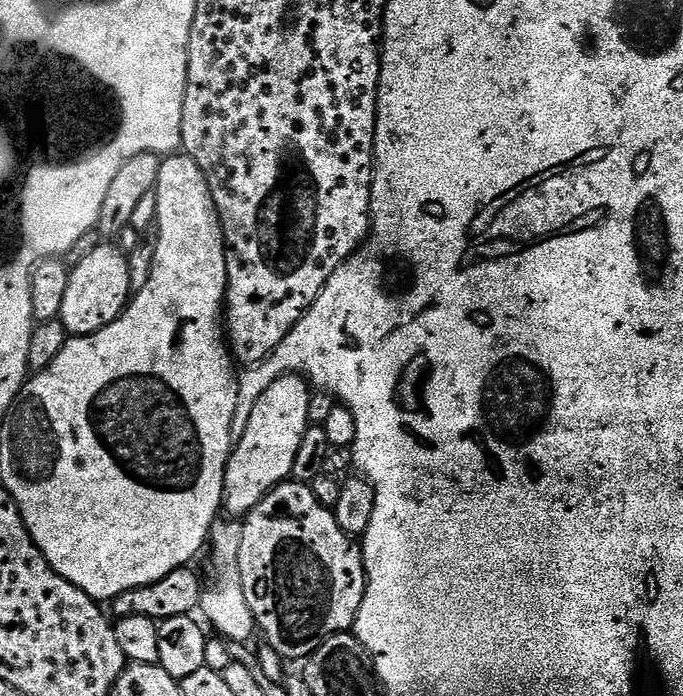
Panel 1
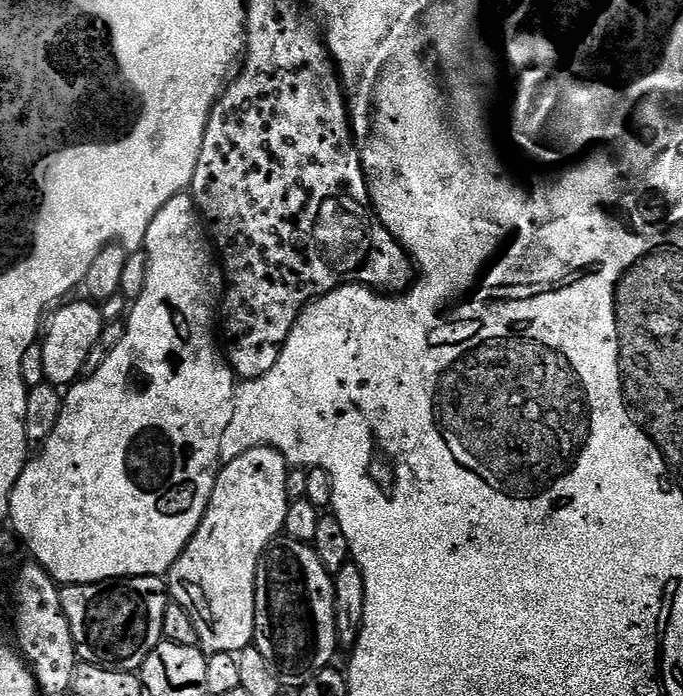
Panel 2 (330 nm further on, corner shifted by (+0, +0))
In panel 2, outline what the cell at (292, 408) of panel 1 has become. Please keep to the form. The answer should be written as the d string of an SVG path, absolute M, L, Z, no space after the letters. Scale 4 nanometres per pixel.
M251 448L246 454L227 461L216 474L216 485L198 530L166 574L171 599L194 618L200 647L205 653L239 654L253 643L256 634L256 571L264 551L283 533L290 503L286 494L289 475L288 460L273 448Z

